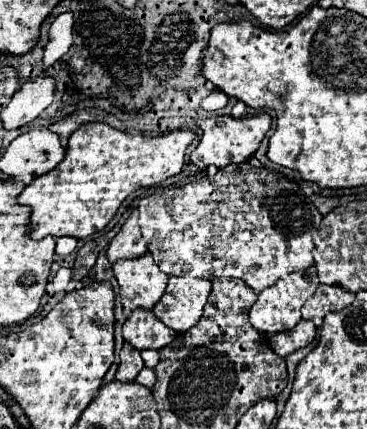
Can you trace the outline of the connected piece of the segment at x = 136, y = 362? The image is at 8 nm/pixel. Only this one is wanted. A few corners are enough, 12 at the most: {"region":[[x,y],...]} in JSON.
{"region":[[130,343],[120,349],[116,379],[134,381],[144,361]]}

